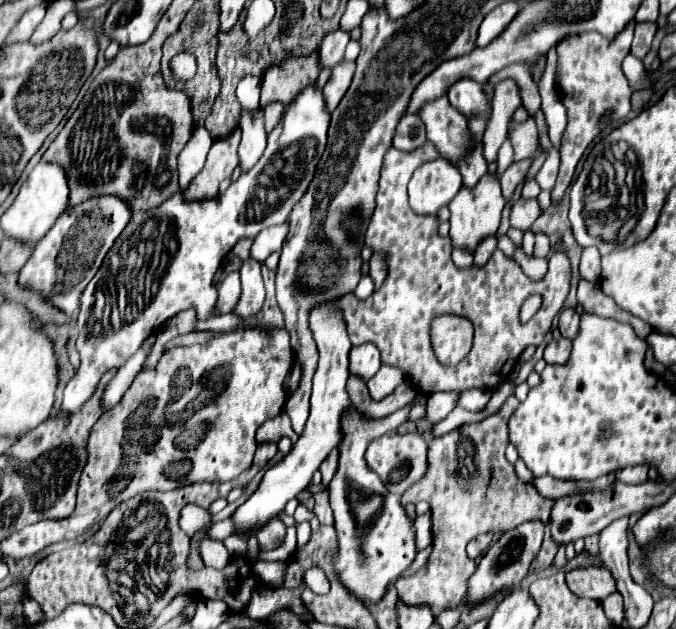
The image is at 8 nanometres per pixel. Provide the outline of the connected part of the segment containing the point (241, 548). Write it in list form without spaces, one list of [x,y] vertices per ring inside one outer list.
[[[237,534],[227,537],[223,541],[231,556],[245,556],[247,554],[247,540],[240,538]]]

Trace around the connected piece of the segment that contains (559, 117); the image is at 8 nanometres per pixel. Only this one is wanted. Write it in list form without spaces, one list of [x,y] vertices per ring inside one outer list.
[[[552,47],[547,53],[547,64],[539,81],[538,89],[541,96],[541,109],[548,125],[549,138],[553,146],[559,150],[561,138],[567,125],[567,112],[554,85],[556,66],[556,47]]]

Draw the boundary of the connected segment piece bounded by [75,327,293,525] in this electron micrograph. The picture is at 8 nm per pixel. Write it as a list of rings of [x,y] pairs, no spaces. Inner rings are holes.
[[[253,327],[253,329],[239,329],[239,331],[229,331],[229,333],[221,333],[221,335],[213,335],[209,337],[205,343],[201,345],[191,345],[191,347],[173,347],[169,351],[163,353],[163,357],[159,359],[157,367],[151,371],[141,371],[131,387],[125,391],[123,399],[109,411],[105,411],[99,421],[95,423],[95,431],[91,431],[89,441],[87,441],[87,465],[83,469],[81,481],[79,481],[79,491],[77,491],[77,515],[83,515],[83,519],[87,517],[91,521],[91,525],[99,525],[105,521],[105,517],[109,515],[109,511],[113,509],[113,477],[115,477],[115,505],[119,505],[121,501],[139,495],[143,491],[171,491],[189,483],[197,483],[197,481],[227,481],[227,477],[239,477],[243,471],[247,471],[247,467],[251,467],[255,449],[257,449],[257,441],[255,441],[255,433],[261,427],[261,423],[265,423],[267,419],[273,419],[275,415],[281,413],[285,399],[287,399],[287,389],[283,385],[283,379],[289,371],[289,367],[293,365],[293,351],[289,347],[289,335],[285,329],[273,329],[271,335],[267,335],[261,327]],[[223,383],[223,387],[219,389],[217,385]]]

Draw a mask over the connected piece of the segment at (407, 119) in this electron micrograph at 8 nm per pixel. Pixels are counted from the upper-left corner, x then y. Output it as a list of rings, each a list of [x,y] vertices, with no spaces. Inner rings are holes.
[[[405,115],[397,125],[393,145],[401,151],[413,151],[423,143],[427,143],[427,131],[423,127],[423,121],[419,119],[419,115]]]

